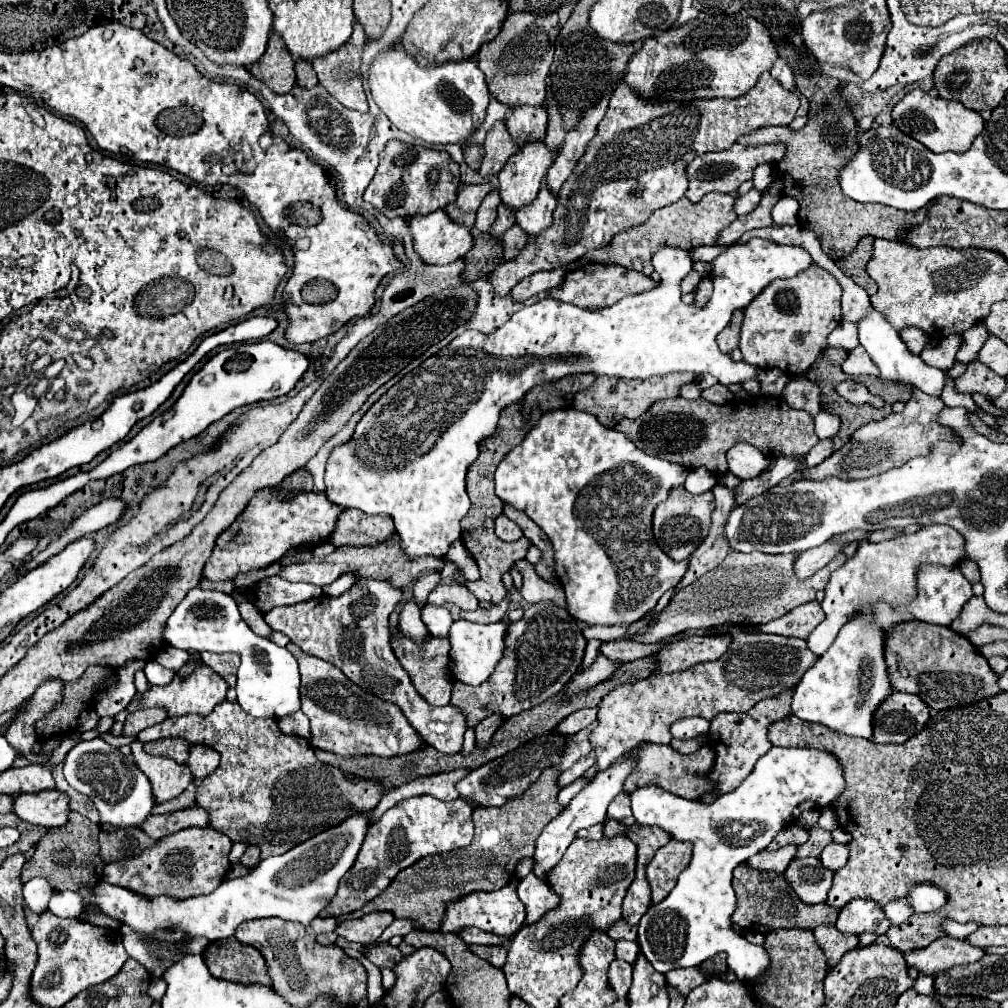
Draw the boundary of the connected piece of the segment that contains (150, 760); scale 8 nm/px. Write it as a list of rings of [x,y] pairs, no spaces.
[[[133,740],[129,746],[133,752],[135,764],[151,782],[155,804],[163,804],[171,798],[179,796],[193,780],[189,768],[185,764],[177,764],[169,758],[157,758],[157,756],[145,754],[139,740]]]

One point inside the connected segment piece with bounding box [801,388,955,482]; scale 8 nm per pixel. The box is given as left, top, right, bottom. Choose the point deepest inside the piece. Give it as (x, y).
(878, 446)

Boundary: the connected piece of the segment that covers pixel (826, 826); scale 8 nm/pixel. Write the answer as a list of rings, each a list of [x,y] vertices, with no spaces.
[[[823,808],[823,810],[821,810],[821,816],[819,816],[817,826],[823,828],[823,830],[829,830],[829,832],[835,830],[835,828],[839,828],[839,826],[837,826],[837,818],[835,818],[833,808]]]

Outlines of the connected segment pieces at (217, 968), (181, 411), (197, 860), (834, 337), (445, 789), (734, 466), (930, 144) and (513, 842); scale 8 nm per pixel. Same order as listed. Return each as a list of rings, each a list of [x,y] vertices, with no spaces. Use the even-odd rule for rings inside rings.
[[[235,936],[211,942],[203,952],[203,960],[209,972],[217,978],[245,984],[271,984],[265,970],[265,960],[259,954],[259,950],[237,942]]]
[[[269,340],[243,342],[243,344],[235,344],[233,348],[217,352],[203,364],[201,370],[197,370],[193,374],[193,378],[185,386],[183,394],[179,396],[179,400],[173,404],[171,418],[165,418],[165,414],[155,416],[153,422],[149,422],[143,430],[139,430],[137,436],[133,436],[121,448],[113,450],[91,472],[79,472],[75,476],[69,476],[65,480],[51,484],[49,486],[49,502],[53,502],[53,506],[57,506],[63,498],[81,490],[91,480],[109,478],[113,474],[127,470],[129,466],[137,466],[137,464],[145,464],[161,458],[169,448],[201,434],[209,424],[221,420],[225,414],[229,414],[231,410],[235,410],[239,406],[255,404],[261,400],[273,400],[277,396],[287,394],[297,384],[297,380],[303,376],[307,366],[309,366],[307,356],[293,352],[293,350],[285,350]],[[273,386],[277,386],[277,392],[271,392]]]
[[[185,828],[171,834],[169,838],[157,840],[157,846],[145,850],[145,854],[107,864],[103,870],[103,880],[137,890],[145,896],[167,894],[173,898],[191,898],[209,894],[223,882],[227,870],[231,868],[231,846],[233,842],[219,830]]]
[[[842,321],[834,330],[833,334],[827,336],[825,348],[843,348],[851,352],[853,348],[859,346],[857,338],[857,326],[851,322]]]
[[[453,770],[453,772],[441,772],[441,774],[431,774],[425,778],[415,778],[413,782],[407,782],[395,790],[389,790],[383,794],[381,802],[375,806],[373,814],[377,814],[377,820],[393,808],[397,802],[409,798],[409,796],[421,796],[421,794],[431,794],[439,800],[455,800],[459,794],[455,792],[455,784],[465,778],[469,770]]]
[[[749,444],[731,446],[727,450],[727,462],[729,462],[729,472],[743,480],[755,478],[769,464],[765,454],[761,454],[761,450],[757,450],[755,446],[749,446]]]
[[[919,88],[911,90],[903,100],[897,102],[893,108],[893,124],[897,124],[905,134],[913,136],[921,144],[925,144],[933,152],[967,152],[973,140],[983,132],[985,120],[979,112],[965,108],[957,100],[943,100],[931,96]]]
[[[545,770],[541,778],[529,786],[529,790],[525,790],[525,794],[509,800],[505,806],[493,810],[475,808],[475,836],[467,848],[417,860],[413,866],[401,870],[381,896],[373,898],[373,902],[367,902],[361,910],[337,920],[341,922],[345,918],[361,918],[369,912],[387,910],[393,912],[395,918],[417,920],[417,924],[425,930],[439,930],[443,922],[441,918],[445,918],[445,906],[461,900],[471,892],[493,892],[505,886],[513,878],[517,862],[535,852],[537,836],[545,824],[549,824],[549,820],[561,812],[561,806],[557,806],[557,776],[557,770]]]

